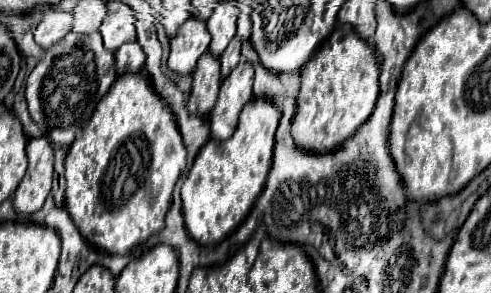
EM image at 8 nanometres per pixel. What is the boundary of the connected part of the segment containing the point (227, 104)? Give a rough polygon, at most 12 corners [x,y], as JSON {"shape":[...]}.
{"shape":[[248,61],[222,81],[208,119],[210,139],[234,135],[242,107],[254,97]]}

